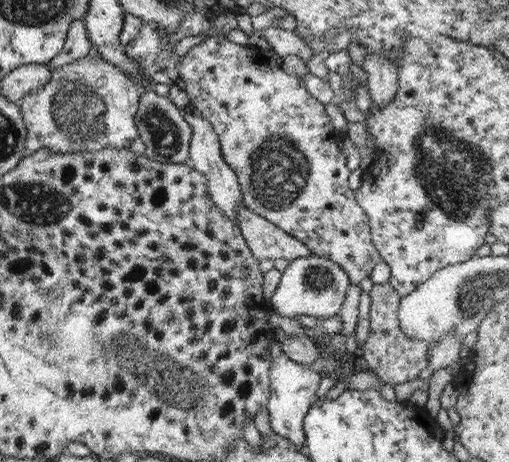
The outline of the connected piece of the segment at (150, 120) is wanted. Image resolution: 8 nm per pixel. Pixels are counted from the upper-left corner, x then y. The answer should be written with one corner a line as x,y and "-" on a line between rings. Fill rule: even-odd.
140,90
139,104
134,114
137,136
144,143
143,155
162,164
180,164
188,161
191,128
183,120
182,112
165,96
158,96
152,90

